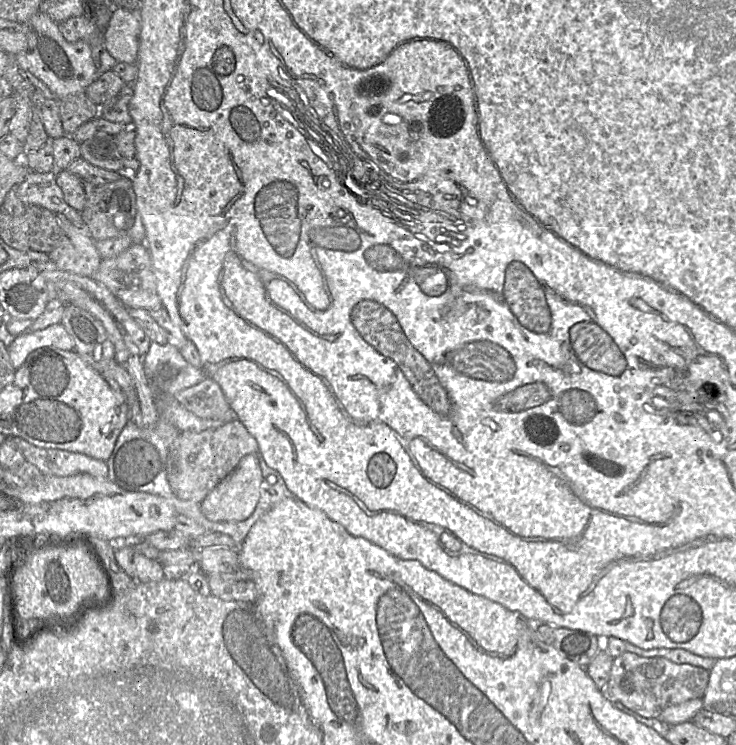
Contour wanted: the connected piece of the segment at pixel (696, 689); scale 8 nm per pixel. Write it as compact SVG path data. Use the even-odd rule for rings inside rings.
M626 651L613 659L608 683L601 689L610 702L620 702L645 718L658 718L670 706L704 696L710 671L690 664L677 664L663 657L642 657Z

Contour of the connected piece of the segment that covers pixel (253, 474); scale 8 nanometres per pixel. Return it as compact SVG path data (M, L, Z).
M253 453L243 457L237 467L201 501L201 512L208 520L213 522L239 522L252 515L259 501L263 479L258 456L258 453Z

